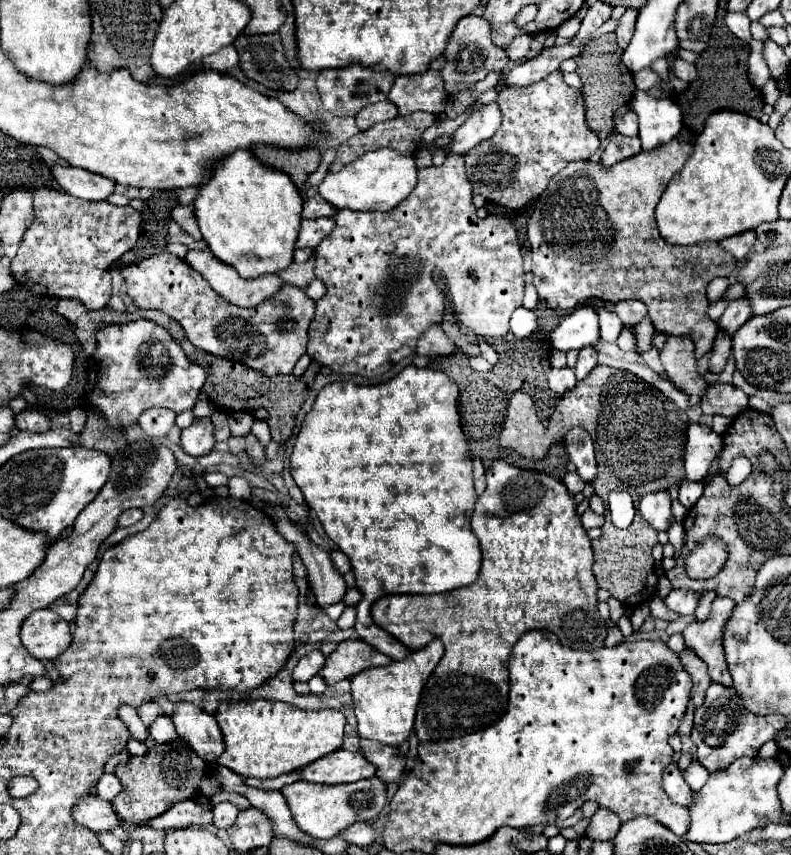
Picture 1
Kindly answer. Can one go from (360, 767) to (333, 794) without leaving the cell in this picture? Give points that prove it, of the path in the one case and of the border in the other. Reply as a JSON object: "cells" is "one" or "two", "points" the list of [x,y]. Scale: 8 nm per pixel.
{"cells":"two","points":[[300,780],[314,784],[336,785],[354,783],[355,781],[360,781],[363,779],[368,779],[369,777],[376,776]]}

